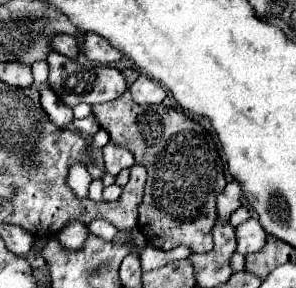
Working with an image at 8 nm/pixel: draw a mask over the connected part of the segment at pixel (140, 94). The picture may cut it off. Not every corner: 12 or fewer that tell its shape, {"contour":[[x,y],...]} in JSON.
{"contour":[[141,75],[129,87],[133,101],[159,105],[167,91],[157,81]]}

